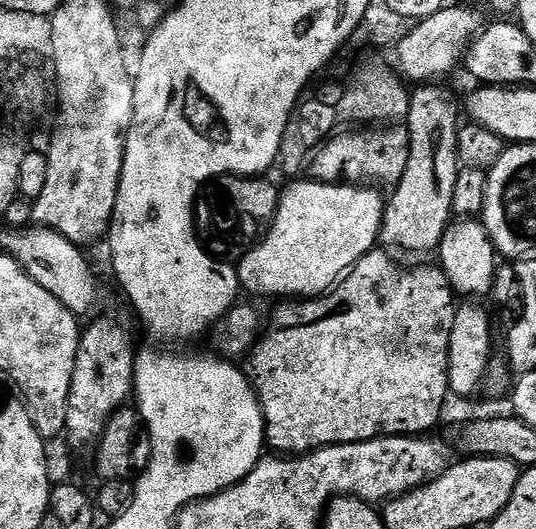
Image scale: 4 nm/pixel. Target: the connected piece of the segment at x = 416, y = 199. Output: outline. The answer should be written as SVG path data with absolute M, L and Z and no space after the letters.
M422 85L411 94L408 117L404 125L410 130L410 152L408 153L408 169L404 169L404 177L393 188L391 199L387 198L382 213L382 234L380 243L391 259L402 265L422 265L426 259L435 254L446 228L452 222L452 193L456 190L458 176L458 132L460 122L454 112L454 103L441 91L438 85Z

